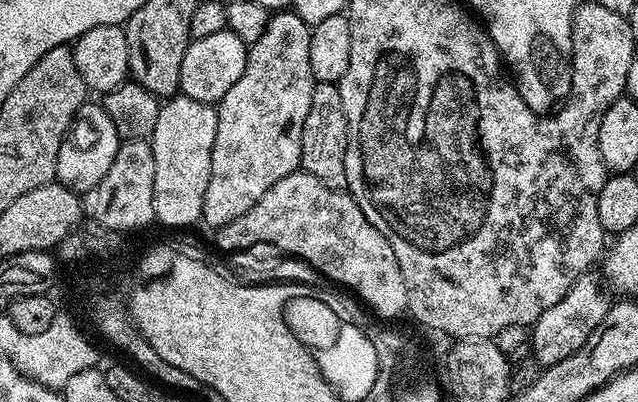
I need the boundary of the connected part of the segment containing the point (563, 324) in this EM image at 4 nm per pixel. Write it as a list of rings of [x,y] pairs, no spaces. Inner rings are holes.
[[[592,274],[580,275],[578,281],[570,285],[566,297],[562,297],[558,305],[550,305],[550,309],[546,309],[546,313],[542,313],[542,317],[538,317],[538,321],[532,324],[530,328],[532,351],[536,354],[540,365],[557,363],[570,357],[572,353],[582,349],[586,337],[590,337],[590,333],[594,333],[594,329],[602,325],[602,317],[606,317],[610,299],[604,296],[605,288],[602,286],[601,276]],[[600,283],[602,288],[600,288]]]

